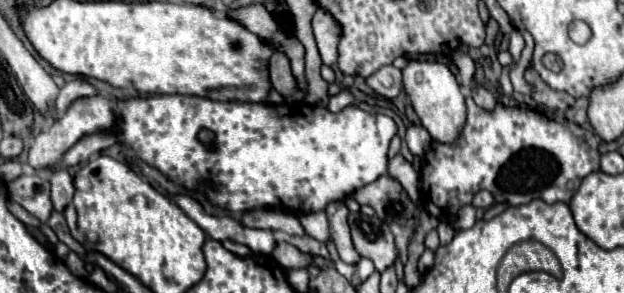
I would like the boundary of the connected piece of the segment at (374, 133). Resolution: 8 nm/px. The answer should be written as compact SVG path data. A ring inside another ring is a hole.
M94 96L94 98L84 98L84 100L76 100L70 110L56 122L52 124L46 132L40 132L32 146L30 146L30 152L28 152L28 164L34 168L34 170L52 170L56 168L60 162L62 162L62 156L68 152L68 148L78 142L84 134L90 134L90 132L98 132L98 130L118 130L118 134L122 136L122 140L126 144L132 146L132 150L136 152L138 158L142 158L144 162L148 162L150 166L158 168L160 172L164 172L170 180L186 186L188 190L196 190L200 188L200 182L210 178L214 184L218 184L220 188L216 188L214 192L208 192L208 188L204 188L206 196L220 208L224 210L230 210L230 212L246 212L246 210L252 210L252 208L280 208L280 210L286 210L286 212L292 212L292 214L304 214L304 212L314 212L314 210L324 210L326 204L330 202L336 202L336 200L344 200L346 196L350 196L354 190L374 182L378 176L382 176L388 168L388 144L392 140L392 136L396 134L396 124L392 118L384 116L384 114L368 114L356 106L346 106L344 110L340 110L338 114L332 114L328 108L324 106L306 106L304 102L286 102L286 104L264 104L264 102L214 102L214 100L208 100L208 98L198 98L198 96L154 96L154 98L134 98L134 100L128 100L128 102L110 102L102 96ZM202 128L208 128L216 134L216 142L214 142L214 150L206 150L200 142L198 142L198 132Z

